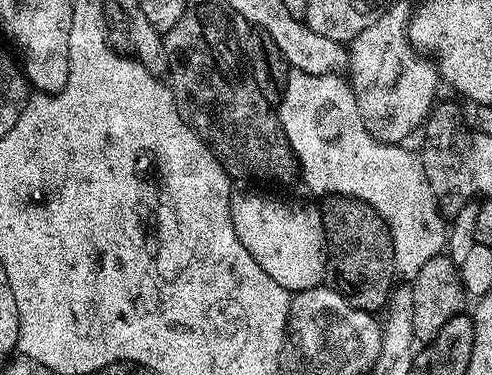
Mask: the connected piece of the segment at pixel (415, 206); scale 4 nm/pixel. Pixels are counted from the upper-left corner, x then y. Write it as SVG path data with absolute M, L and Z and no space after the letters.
M287 73L278 100L278 125L296 155L297 165L306 169L311 195L353 196L376 208L390 229L399 275L413 276L432 256L443 253L448 222L425 176L421 157L405 150L405 145L382 142L366 127L354 91L341 73Z

